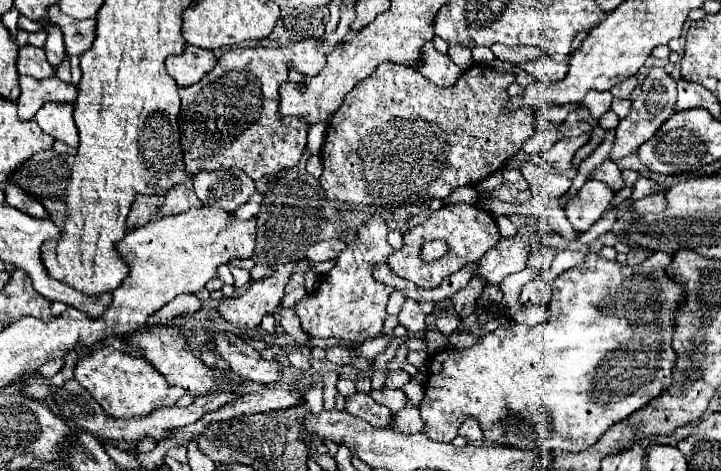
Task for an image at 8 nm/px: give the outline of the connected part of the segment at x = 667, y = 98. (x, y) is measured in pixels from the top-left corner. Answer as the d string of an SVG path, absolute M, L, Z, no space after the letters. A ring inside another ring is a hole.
M651 70L649 76L645 78L643 86L641 86L641 96L633 102L633 108L631 108L631 114L627 118L623 118L619 122L619 126L615 128L615 142L613 142L613 148L611 148L611 156L609 160L617 162L633 152L637 152L637 148L647 142L655 130L673 114L673 106L675 106L675 100L677 100L677 84L671 76L667 76L665 72L659 74L659 70Z

